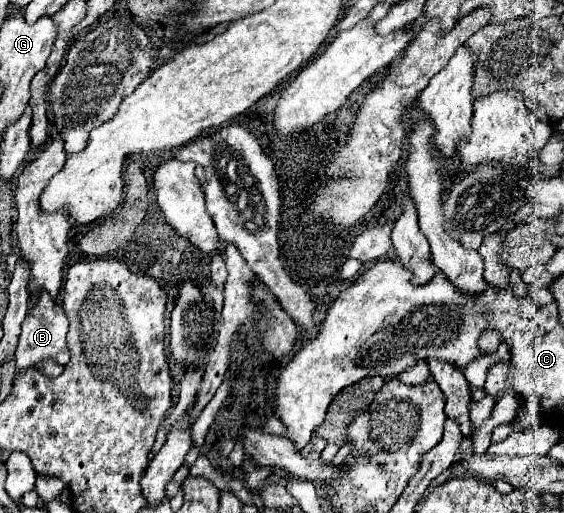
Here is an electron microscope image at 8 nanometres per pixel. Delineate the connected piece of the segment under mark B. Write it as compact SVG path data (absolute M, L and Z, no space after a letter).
M40 289L36 295L36 301L30 301L26 321L22 323L22 333L16 349L16 371L36 365L38 361L44 361L44 359L54 359L58 365L66 365L66 361L70 359L66 333L68 333L68 319L62 307L48 293L44 293L44 289Z

